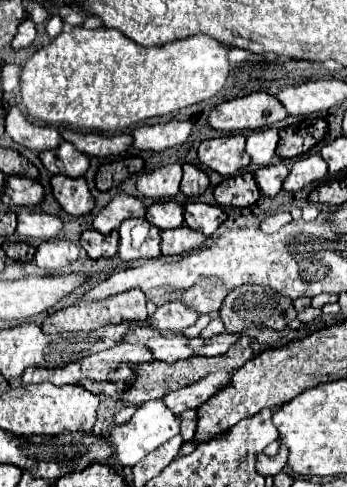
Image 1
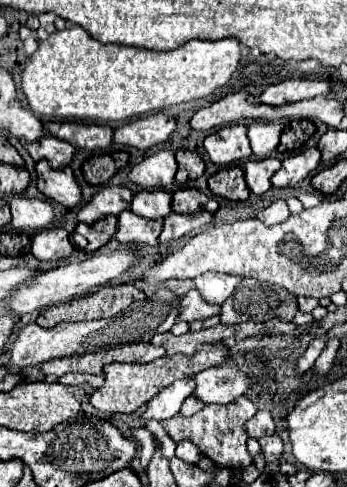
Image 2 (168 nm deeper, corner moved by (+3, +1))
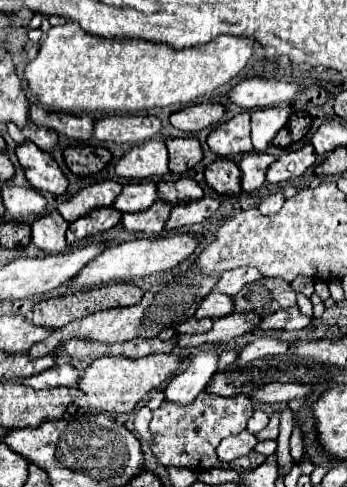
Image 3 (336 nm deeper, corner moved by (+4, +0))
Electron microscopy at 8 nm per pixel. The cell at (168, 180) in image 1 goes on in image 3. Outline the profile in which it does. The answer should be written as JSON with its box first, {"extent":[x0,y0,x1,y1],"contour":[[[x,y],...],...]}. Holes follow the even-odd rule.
{"extent":[116,140,168,182],"contour":[[[150,140],[146,144],[134,146],[116,164],[116,174],[130,178],[134,182],[158,182],[164,180],[168,170],[168,150],[162,140]]]}

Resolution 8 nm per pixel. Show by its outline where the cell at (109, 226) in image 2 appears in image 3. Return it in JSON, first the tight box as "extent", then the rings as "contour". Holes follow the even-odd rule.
{"extent":[68,208,122,242],"contour":[[[98,208],[94,212],[90,212],[88,216],[78,218],[68,228],[68,232],[72,234],[72,242],[114,228],[120,222],[120,216],[122,214],[118,210],[114,210],[114,208]]]}

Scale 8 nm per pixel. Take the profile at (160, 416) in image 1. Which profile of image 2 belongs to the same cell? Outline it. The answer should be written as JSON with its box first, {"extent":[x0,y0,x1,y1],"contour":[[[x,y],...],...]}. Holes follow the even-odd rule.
{"extent":[141,377,195,425],"contour":[[[187,377],[187,379],[179,379],[175,383],[171,383],[169,387],[161,389],[149,403],[147,403],[147,411],[143,413],[141,417],[141,423],[147,425],[149,419],[157,419],[159,423],[161,421],[167,421],[169,417],[177,415],[183,401],[193,393],[195,389],[195,377]]]}

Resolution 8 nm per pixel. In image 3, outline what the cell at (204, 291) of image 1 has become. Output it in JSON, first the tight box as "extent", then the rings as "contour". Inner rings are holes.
{"extent":[214,268,262,296],"contour":[[[236,268],[236,270],[230,270],[230,272],[222,272],[214,290],[228,294],[228,296],[236,296],[246,284],[250,284],[258,278],[262,278],[262,276],[254,268]]]}

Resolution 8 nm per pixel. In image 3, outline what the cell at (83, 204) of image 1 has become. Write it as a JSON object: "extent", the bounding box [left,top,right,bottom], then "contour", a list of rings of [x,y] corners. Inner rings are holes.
{"extent":[16,142,68,194],"contour":[[[26,142],[16,148],[16,156],[24,168],[28,182],[36,190],[50,194],[66,194],[68,178],[50,154],[42,152],[36,144]]]}

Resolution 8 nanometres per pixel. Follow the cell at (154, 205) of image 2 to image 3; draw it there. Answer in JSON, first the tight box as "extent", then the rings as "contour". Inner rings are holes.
{"extent":[114,182,158,212],"contour":[[[154,182],[144,184],[126,184],[122,194],[116,198],[114,208],[120,212],[144,212],[148,210],[158,198],[158,190]]]}

